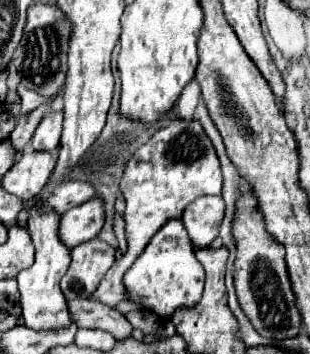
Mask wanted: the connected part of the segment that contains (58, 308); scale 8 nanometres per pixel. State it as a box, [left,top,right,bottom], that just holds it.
[17,205,71,331]

